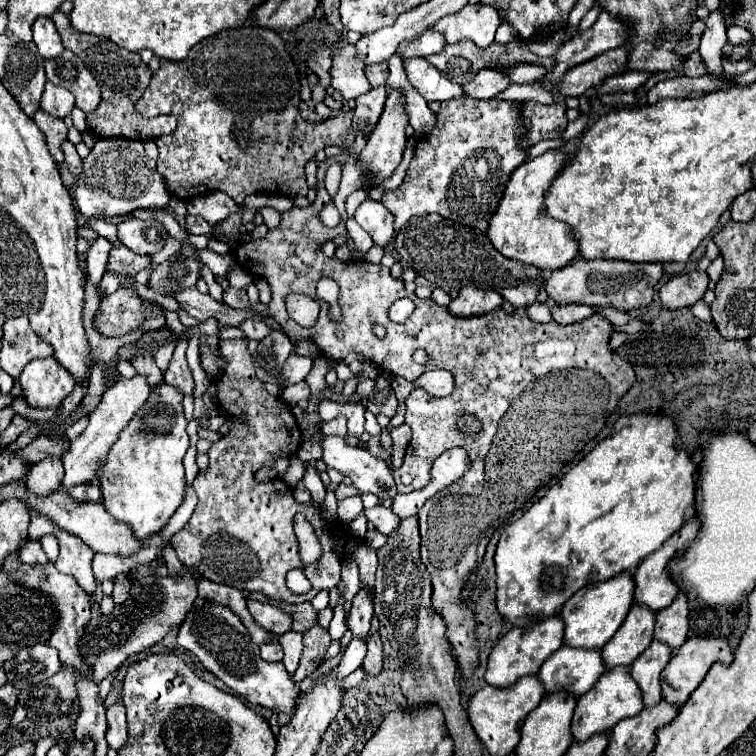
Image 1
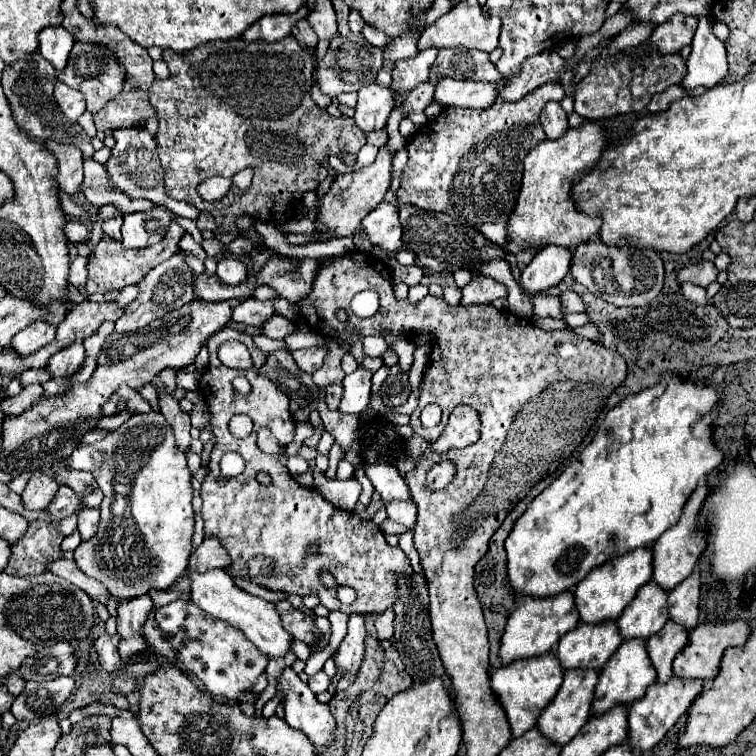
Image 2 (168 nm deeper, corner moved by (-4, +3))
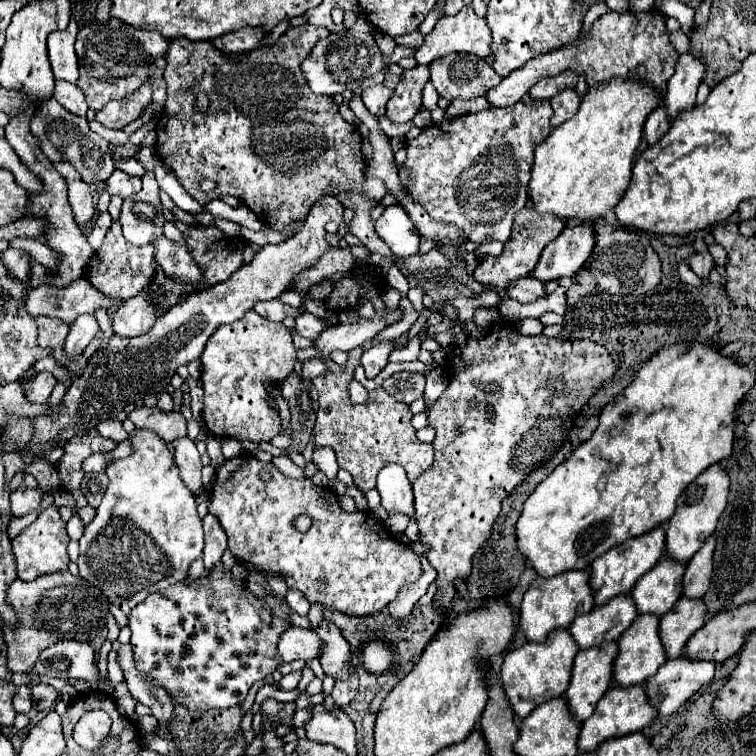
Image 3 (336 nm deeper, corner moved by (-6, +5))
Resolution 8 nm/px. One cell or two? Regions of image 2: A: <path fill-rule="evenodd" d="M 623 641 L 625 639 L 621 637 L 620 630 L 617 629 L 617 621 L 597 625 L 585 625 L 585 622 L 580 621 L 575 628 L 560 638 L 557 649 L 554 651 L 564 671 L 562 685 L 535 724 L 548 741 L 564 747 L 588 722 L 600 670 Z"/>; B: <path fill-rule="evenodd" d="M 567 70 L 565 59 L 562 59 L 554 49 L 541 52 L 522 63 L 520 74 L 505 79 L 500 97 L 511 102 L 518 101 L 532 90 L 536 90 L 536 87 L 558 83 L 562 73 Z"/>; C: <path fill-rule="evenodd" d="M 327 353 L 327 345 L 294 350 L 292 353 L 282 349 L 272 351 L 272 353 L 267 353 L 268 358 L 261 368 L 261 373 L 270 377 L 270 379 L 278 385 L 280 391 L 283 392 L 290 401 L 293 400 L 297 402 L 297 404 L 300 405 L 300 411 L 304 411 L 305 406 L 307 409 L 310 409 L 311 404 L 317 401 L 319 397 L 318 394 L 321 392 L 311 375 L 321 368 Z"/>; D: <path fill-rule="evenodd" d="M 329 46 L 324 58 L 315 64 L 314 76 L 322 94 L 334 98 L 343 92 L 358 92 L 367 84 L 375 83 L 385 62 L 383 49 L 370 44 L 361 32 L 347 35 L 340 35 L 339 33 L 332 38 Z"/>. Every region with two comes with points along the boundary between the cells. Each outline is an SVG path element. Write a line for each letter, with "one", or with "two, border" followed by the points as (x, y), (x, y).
A: two, border (599, 670), (596, 668), (569, 668), (564, 671)
B: one
C: two, border (292, 353), (291, 355), (295, 363), (310, 375)
D: one

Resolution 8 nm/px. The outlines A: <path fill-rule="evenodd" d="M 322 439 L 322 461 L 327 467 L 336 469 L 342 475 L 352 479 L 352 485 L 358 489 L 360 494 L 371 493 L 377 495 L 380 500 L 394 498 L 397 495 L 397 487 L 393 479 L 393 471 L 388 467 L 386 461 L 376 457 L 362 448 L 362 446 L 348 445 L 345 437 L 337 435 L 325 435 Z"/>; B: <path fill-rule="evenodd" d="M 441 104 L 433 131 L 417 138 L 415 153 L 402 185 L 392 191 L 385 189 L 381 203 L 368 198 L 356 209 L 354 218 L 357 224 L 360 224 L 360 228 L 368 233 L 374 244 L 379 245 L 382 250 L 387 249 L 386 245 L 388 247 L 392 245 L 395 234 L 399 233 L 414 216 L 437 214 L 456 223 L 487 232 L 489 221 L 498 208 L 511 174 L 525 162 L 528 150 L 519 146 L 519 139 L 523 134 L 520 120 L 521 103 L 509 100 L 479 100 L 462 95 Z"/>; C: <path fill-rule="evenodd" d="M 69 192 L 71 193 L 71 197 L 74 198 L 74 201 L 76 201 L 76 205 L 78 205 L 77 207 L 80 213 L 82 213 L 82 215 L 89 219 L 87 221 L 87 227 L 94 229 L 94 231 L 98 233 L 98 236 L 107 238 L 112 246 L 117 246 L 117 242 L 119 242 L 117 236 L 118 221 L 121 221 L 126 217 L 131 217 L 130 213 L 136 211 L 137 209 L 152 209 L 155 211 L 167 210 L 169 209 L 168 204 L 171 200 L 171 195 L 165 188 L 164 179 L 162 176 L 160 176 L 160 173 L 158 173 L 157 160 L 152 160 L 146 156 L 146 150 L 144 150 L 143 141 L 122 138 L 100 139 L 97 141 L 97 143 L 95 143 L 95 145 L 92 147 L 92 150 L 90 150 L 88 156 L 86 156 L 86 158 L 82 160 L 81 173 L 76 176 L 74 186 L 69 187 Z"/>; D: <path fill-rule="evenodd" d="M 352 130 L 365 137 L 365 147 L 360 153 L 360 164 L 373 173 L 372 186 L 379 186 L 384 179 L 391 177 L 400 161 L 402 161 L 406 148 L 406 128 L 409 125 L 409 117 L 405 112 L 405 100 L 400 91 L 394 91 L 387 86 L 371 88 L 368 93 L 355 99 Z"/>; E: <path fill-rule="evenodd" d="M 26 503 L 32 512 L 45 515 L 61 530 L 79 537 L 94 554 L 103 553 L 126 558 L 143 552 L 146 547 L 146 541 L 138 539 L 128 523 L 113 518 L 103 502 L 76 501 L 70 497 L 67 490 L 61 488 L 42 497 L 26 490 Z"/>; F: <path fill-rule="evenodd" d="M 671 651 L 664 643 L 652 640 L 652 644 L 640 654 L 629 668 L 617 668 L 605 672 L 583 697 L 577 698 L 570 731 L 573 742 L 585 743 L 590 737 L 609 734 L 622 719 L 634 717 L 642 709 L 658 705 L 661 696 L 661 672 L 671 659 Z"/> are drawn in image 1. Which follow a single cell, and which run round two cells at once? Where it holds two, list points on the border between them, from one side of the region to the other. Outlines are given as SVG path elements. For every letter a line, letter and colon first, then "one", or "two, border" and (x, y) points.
A: one
B: two, border (381, 204), (389, 210), (393, 217), (392, 226), (395, 233)
C: two, border (89, 220), (115, 219), (117, 221)
D: two, border (389, 88), (377, 123), (367, 136), (367, 139)
E: one
F: two, border (629, 667), (629, 675), (640, 691), (644, 707)

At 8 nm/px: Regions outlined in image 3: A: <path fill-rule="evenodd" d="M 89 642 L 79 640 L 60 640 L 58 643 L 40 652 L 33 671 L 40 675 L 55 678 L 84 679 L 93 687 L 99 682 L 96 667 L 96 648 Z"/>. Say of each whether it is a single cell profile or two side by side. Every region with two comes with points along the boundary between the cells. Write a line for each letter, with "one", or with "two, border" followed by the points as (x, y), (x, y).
A: one

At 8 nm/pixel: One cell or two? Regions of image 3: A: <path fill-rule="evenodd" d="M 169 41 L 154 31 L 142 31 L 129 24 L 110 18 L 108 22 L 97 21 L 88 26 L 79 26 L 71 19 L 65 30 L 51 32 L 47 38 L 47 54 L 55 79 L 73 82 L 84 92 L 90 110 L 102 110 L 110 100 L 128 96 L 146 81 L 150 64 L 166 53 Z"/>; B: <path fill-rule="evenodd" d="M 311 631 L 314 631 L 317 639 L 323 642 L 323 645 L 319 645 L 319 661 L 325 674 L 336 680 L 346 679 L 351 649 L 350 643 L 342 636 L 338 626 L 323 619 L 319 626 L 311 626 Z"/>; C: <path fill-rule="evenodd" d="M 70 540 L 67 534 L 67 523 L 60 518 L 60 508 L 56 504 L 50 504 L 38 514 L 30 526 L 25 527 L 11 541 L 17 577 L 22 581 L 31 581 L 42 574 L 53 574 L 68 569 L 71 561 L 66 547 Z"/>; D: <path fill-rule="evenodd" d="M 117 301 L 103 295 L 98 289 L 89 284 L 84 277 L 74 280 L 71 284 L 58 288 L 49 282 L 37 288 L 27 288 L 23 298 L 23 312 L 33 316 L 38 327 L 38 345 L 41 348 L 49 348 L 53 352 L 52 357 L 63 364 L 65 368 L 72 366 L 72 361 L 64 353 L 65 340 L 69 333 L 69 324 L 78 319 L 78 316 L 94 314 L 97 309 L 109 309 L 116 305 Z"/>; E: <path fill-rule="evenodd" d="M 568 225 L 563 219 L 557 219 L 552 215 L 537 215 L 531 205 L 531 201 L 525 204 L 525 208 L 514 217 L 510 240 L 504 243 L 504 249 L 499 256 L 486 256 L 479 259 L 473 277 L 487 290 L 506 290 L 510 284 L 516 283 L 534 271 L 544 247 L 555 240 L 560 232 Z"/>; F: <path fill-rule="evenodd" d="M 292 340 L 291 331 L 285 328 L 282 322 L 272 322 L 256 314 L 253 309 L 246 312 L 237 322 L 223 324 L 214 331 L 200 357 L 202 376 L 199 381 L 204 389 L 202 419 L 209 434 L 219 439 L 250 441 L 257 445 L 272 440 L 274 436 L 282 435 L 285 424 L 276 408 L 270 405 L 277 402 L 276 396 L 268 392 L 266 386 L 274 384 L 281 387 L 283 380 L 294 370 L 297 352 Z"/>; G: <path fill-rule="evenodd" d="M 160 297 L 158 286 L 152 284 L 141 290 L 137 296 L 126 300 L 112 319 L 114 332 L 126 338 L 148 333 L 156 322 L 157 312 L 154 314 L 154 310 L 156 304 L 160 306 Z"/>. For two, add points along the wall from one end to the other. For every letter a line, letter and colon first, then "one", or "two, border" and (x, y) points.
A: two, border (80, 26), (74, 42), (78, 66), (78, 76), (75, 83)
B: one
C: one
D: two, border (35, 318), (40, 314), (58, 317), (68, 325)
E: one
F: one
G: one

